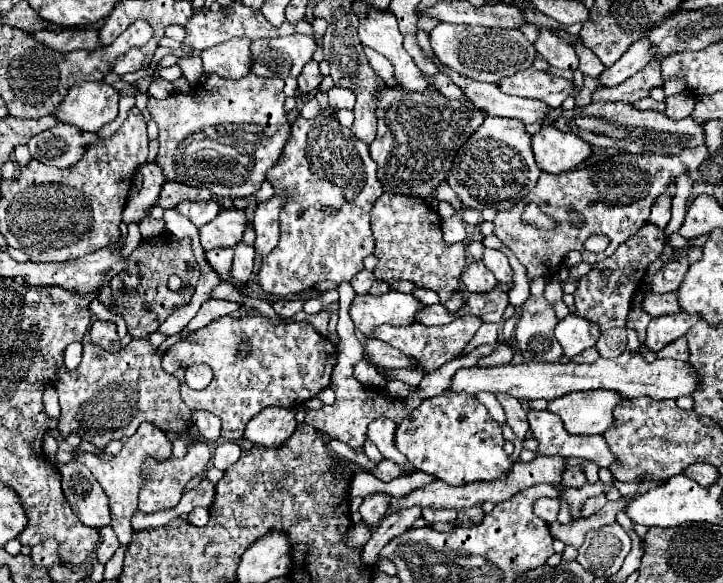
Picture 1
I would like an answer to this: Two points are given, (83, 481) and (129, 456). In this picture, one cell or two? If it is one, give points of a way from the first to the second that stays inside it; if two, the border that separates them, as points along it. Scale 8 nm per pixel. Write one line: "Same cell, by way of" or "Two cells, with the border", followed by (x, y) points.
Two cells, with the border (73, 462), (82, 463), (82, 465), (88, 467), (96, 481), (100, 483), (101, 488), (108, 495), (109, 512), (112, 516), (111, 526)

